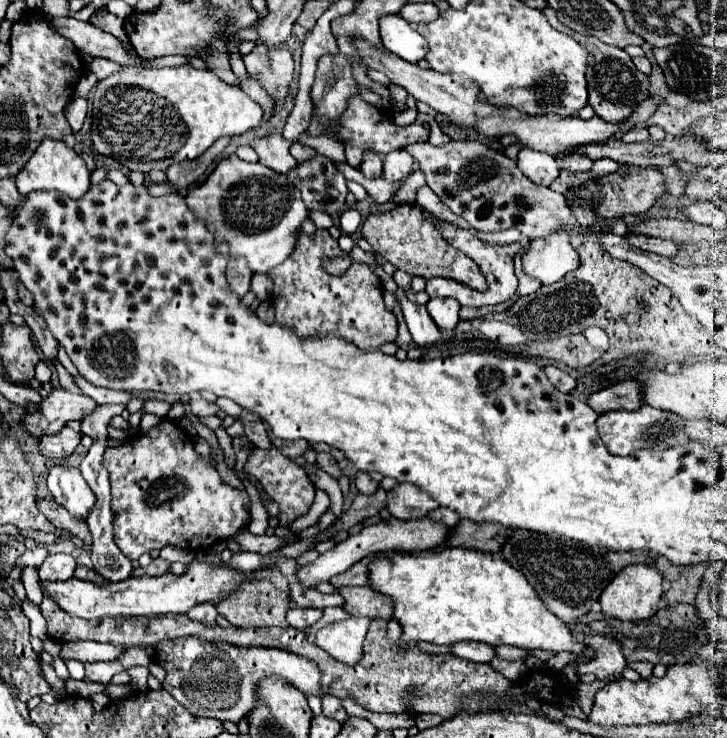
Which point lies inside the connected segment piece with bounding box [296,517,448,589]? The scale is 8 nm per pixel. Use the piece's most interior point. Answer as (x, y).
(392, 535)

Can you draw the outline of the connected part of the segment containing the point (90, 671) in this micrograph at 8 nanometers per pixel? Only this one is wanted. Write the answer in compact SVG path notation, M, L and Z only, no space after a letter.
M118 659L111 662L85 663L86 679L91 682L109 684L115 674L124 671Z

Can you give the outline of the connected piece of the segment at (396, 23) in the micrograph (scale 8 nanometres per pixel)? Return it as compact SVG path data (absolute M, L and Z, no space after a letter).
M400 15L382 17L380 37L382 37L382 45L390 53L406 59L408 63L418 63L428 53L426 39Z

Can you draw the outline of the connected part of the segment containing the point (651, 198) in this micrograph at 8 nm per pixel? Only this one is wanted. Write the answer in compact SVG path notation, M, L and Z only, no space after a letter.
M630 163L620 165L622 173L608 173L602 179L592 179L588 183L582 185L582 189L578 189L578 193L586 199L592 201L596 199L596 209L602 217L620 217L620 215L640 215L646 213L656 199L660 199L662 195L666 195L666 187L664 187L664 177L662 177L662 169L660 167L636 167Z

